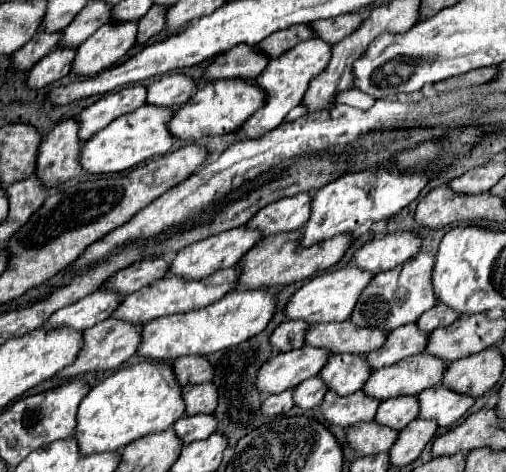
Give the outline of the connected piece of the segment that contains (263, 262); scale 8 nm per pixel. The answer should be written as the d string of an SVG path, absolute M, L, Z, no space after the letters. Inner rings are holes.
M298 230L286 234L274 234L270 238L262 238L242 260L242 276L238 286L242 288L280 288L298 280L306 280L316 272L322 272L342 260L350 244L354 242L352 234L338 234L338 238L328 238L326 242L318 242L318 246L310 246L306 250L298 250Z

